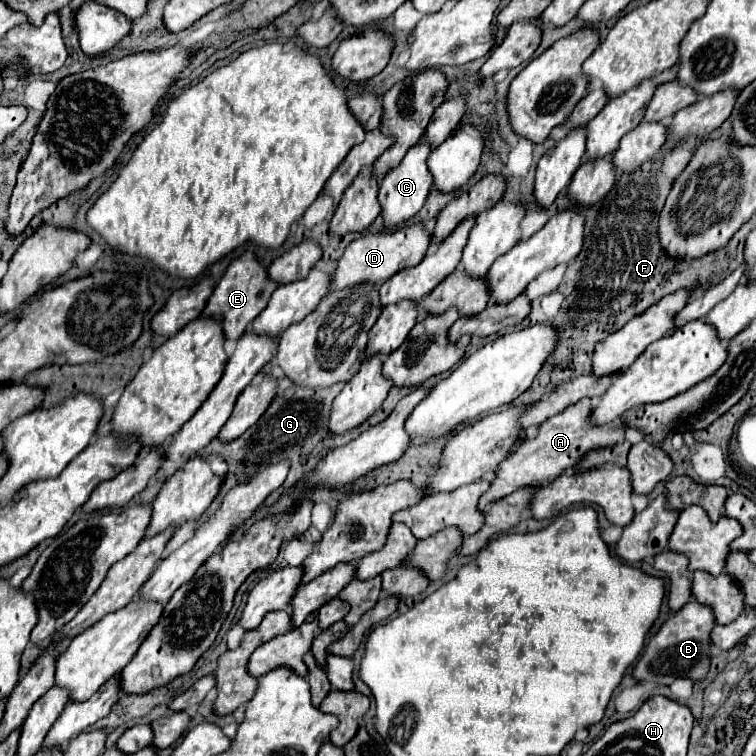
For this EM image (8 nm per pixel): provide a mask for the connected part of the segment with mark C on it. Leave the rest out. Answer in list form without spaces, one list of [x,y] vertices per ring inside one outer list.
[[[421,139],[421,143],[411,147],[409,153],[403,157],[403,161],[397,167],[389,169],[389,173],[379,183],[379,203],[383,207],[381,217],[387,227],[395,227],[399,223],[405,223],[423,207],[423,203],[433,187],[433,175],[427,169],[429,153],[431,153],[431,145],[425,139]]]

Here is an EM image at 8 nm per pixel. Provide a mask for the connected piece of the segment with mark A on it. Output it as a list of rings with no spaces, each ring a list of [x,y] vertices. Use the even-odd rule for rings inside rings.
[[[581,399],[579,403],[563,409],[561,413],[549,417],[537,431],[535,437],[527,437],[521,441],[521,445],[497,467],[495,479],[491,481],[491,489],[487,489],[481,499],[479,499],[479,511],[483,511],[489,503],[507,497],[509,493],[521,489],[521,487],[531,487],[531,485],[545,485],[553,481],[557,475],[561,475],[565,469],[577,465],[577,461],[591,449],[597,447],[607,447],[613,443],[623,441],[625,427],[607,427],[607,425],[593,425],[589,421],[591,415],[591,401]]]

